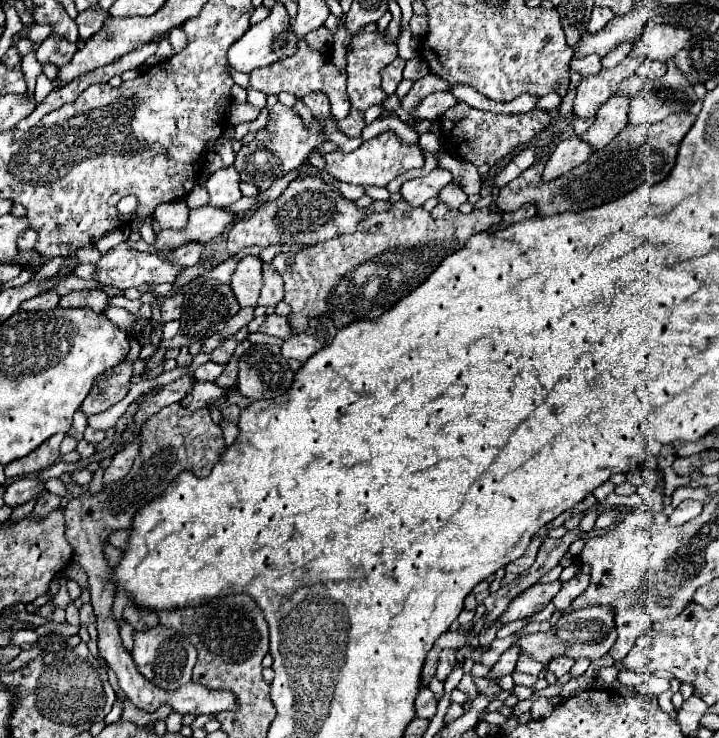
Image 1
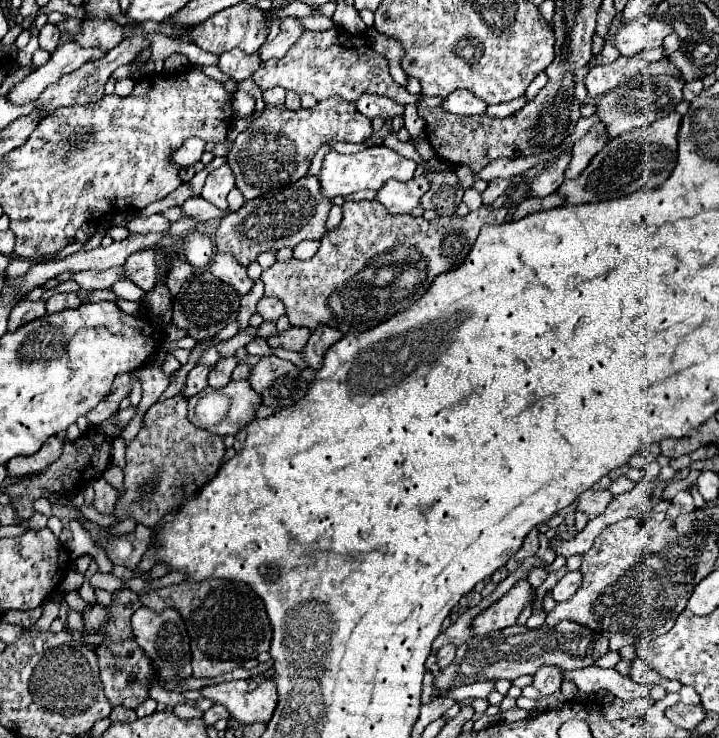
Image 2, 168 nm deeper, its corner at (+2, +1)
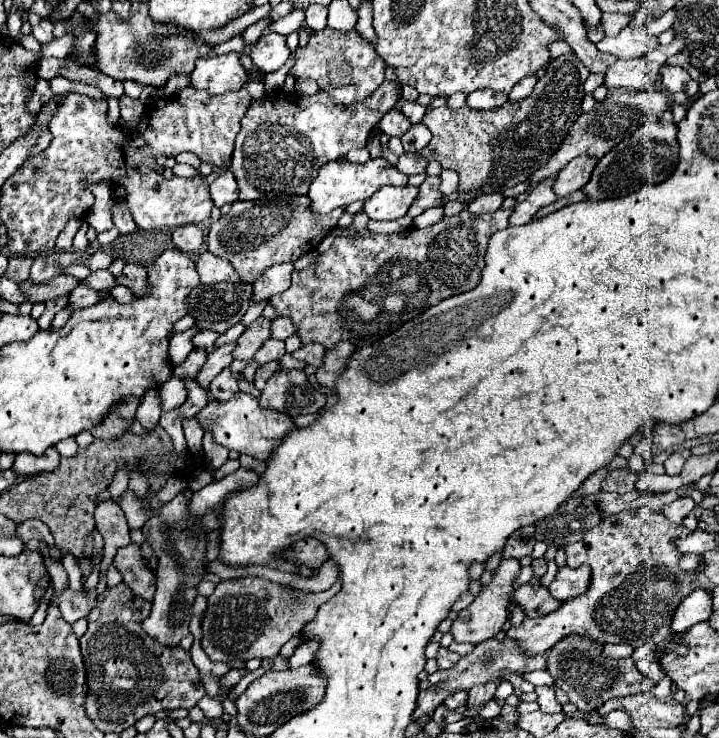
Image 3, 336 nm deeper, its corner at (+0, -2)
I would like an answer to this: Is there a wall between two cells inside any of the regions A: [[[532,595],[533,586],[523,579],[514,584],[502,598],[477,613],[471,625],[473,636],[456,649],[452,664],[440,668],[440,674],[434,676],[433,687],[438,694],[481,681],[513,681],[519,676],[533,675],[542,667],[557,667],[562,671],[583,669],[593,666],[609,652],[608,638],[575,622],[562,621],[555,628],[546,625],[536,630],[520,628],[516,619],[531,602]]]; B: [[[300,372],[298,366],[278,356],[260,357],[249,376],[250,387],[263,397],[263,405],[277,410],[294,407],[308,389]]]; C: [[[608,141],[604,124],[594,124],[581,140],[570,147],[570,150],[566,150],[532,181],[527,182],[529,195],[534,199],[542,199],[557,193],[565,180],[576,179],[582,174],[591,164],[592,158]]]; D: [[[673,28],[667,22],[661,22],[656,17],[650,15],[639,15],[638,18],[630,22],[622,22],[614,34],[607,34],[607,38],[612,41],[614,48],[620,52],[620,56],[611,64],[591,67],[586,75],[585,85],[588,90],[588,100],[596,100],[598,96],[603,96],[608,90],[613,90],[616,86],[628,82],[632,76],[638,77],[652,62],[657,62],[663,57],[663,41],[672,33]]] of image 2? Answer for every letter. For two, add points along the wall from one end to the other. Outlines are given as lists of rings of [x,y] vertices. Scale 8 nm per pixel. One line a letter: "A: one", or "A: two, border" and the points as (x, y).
A: two, border (515, 624), (484, 634), (473, 635)
B: one
C: two, border (569, 150), (570, 158), (564, 171), (565, 179)
D: two, border (662, 47), (644, 49), (629, 56), (620, 56)

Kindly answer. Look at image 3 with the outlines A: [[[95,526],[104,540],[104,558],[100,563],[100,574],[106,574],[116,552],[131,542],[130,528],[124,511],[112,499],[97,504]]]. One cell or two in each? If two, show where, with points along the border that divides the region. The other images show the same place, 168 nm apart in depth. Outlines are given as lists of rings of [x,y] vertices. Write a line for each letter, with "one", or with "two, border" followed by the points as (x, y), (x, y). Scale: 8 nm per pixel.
A: one

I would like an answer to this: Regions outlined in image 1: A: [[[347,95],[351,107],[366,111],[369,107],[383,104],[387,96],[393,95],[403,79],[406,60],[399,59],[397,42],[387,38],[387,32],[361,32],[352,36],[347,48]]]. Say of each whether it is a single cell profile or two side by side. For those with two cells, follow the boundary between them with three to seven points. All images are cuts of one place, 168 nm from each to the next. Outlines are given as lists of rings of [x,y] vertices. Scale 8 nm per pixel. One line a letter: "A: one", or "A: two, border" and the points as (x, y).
A: two, border (398, 59), (392, 60), (380, 72), (380, 87), (387, 95)

